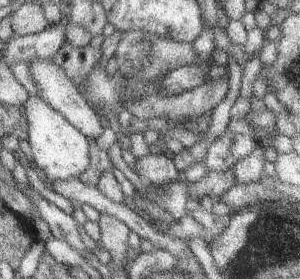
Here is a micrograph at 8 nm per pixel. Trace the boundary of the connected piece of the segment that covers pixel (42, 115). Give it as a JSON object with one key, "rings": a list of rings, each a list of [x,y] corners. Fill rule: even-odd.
{"rings":[[[28,97],[22,104],[27,122],[27,142],[32,160],[50,181],[77,177],[89,161],[89,140],[40,97]]]}

